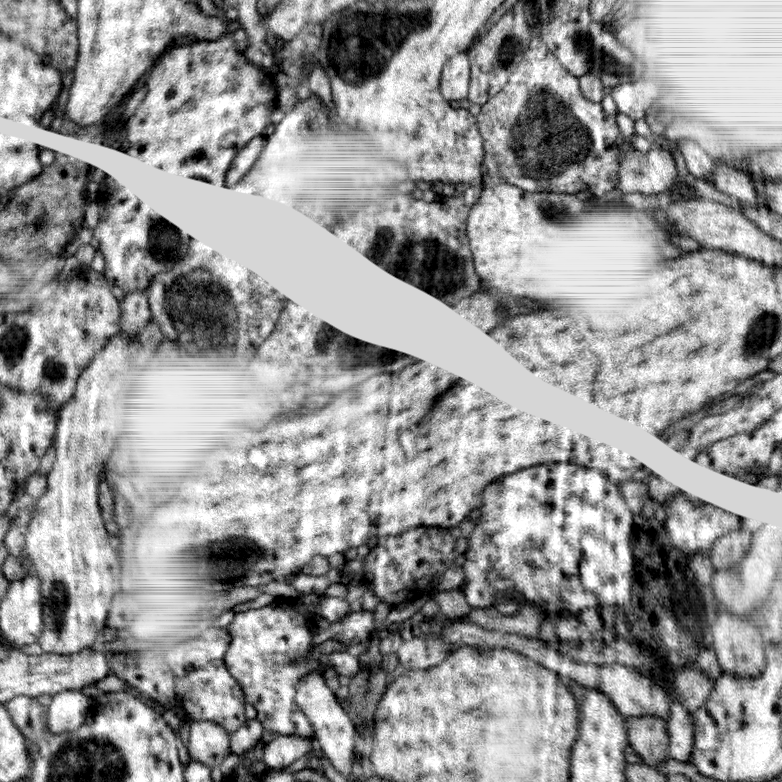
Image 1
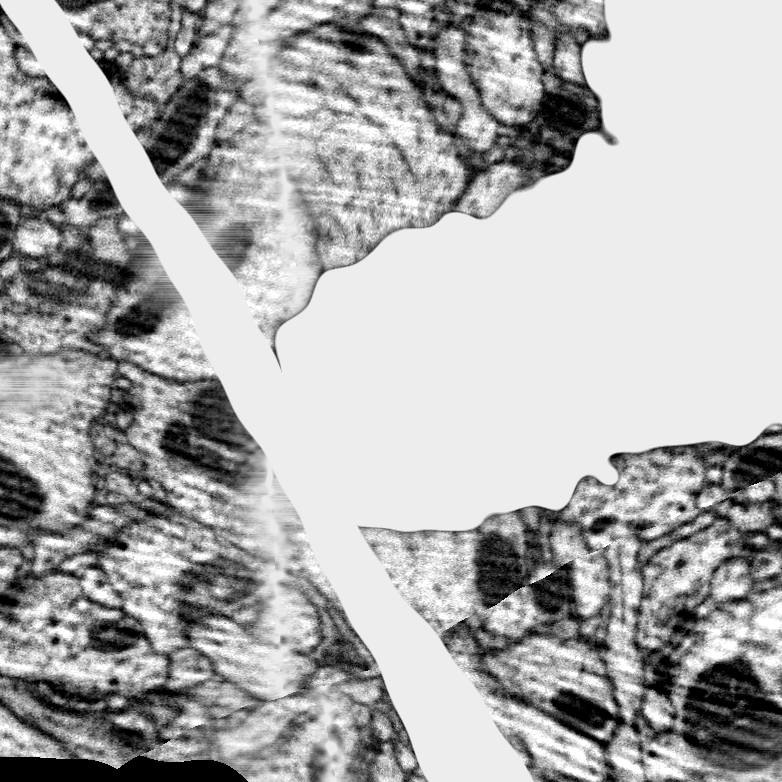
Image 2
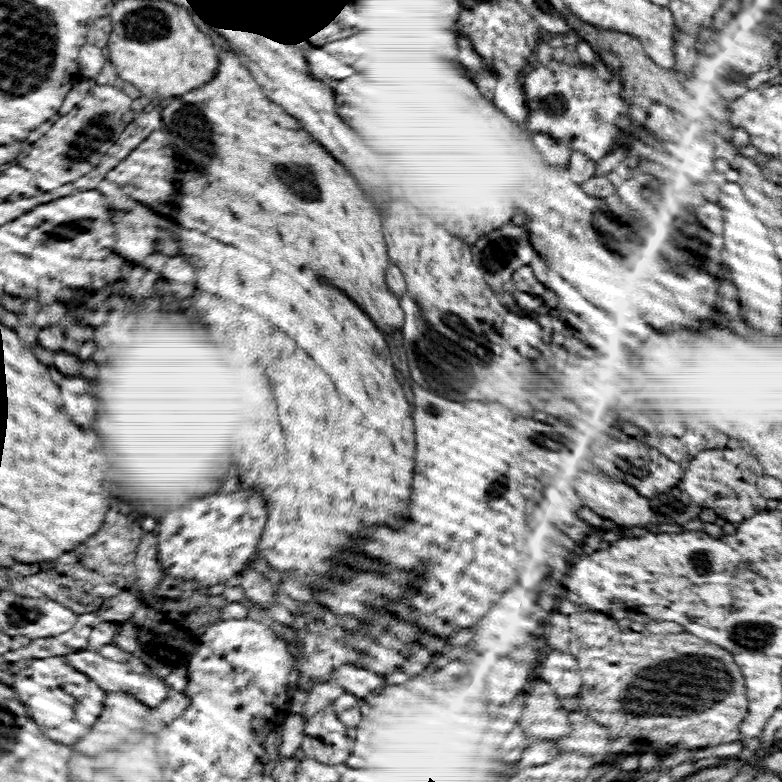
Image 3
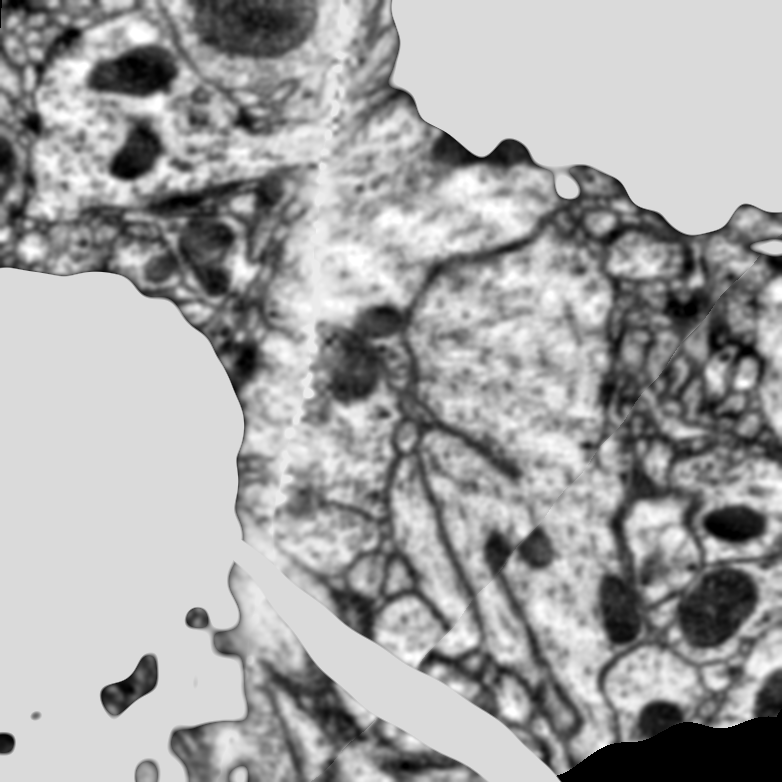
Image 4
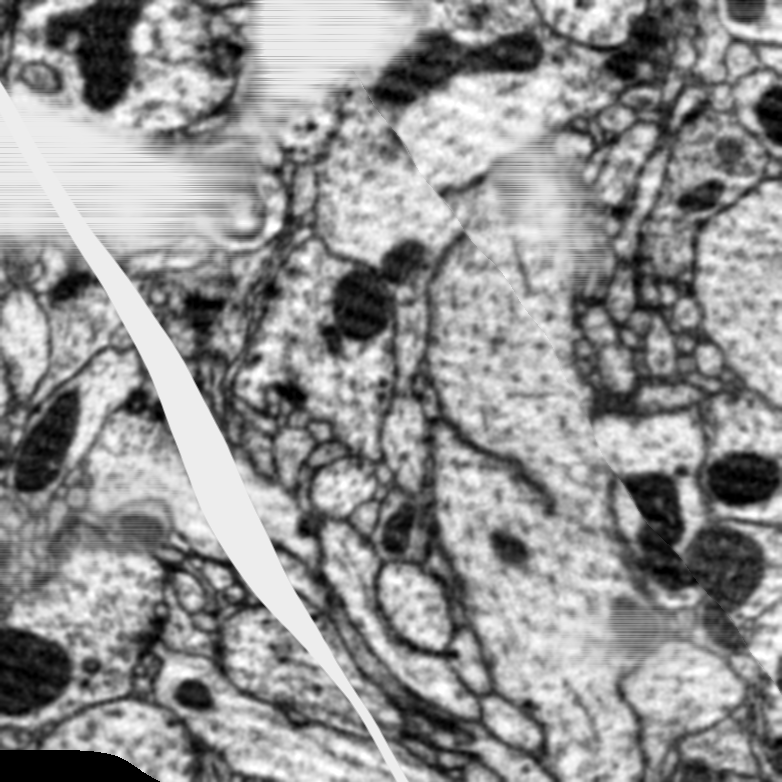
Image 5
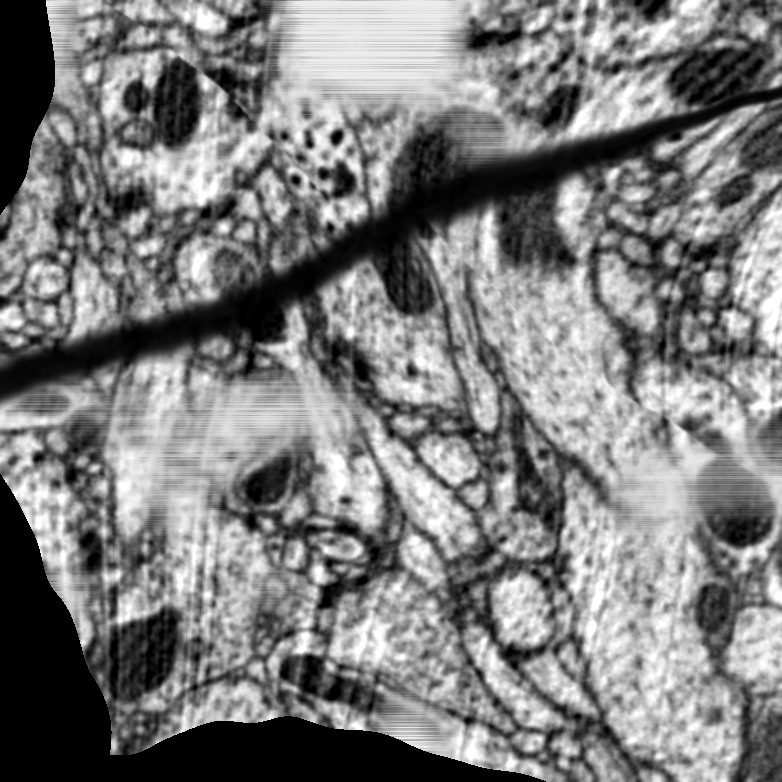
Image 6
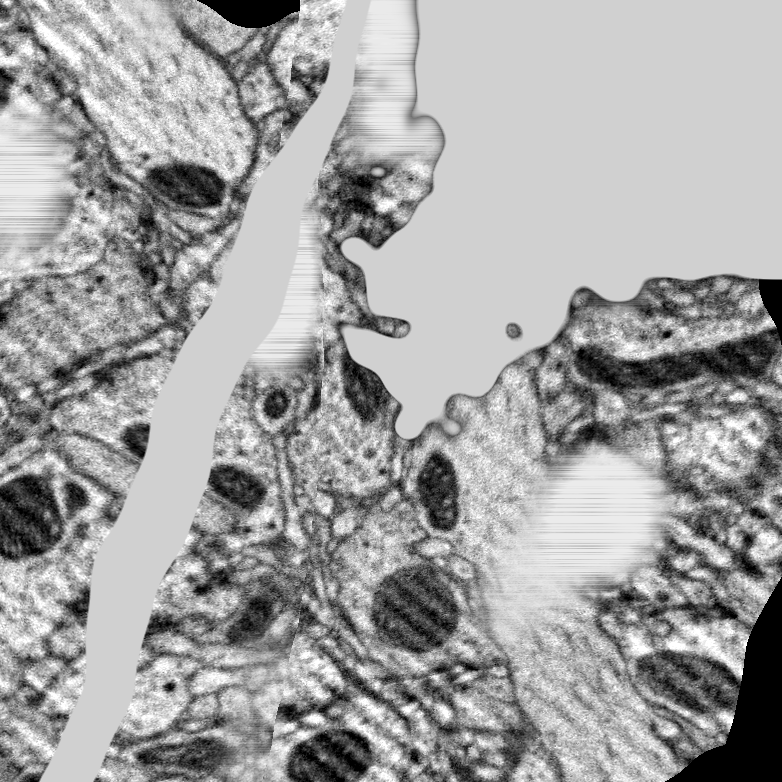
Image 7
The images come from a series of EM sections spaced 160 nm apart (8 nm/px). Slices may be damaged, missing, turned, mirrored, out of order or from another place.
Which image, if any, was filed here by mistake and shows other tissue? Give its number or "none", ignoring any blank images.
7

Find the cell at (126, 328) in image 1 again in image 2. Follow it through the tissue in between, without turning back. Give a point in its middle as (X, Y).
(190, 668)

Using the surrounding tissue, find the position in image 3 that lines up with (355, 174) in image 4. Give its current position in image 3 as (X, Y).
(485, 560)

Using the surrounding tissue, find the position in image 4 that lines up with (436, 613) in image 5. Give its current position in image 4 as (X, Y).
(472, 625)

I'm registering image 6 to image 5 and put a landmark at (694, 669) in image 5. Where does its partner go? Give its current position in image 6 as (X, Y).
(764, 638)

